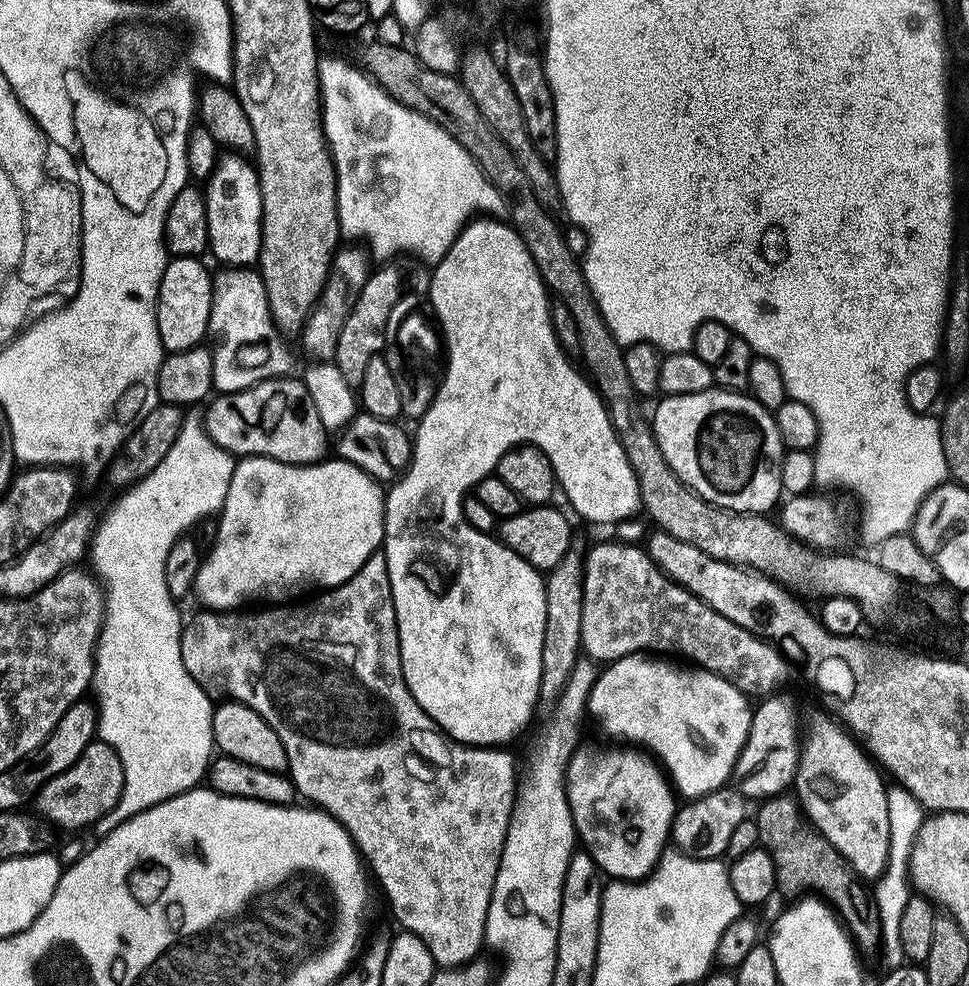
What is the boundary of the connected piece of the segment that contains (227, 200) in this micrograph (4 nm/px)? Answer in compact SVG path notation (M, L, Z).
M228 154L219 161L216 171L206 184L208 197L208 221L210 222L210 242L208 243L211 255L216 255L220 266L228 268L251 269L259 265L260 251L262 250L262 226L264 225L264 203L260 189L260 174L255 167L247 164L247 159L236 154Z

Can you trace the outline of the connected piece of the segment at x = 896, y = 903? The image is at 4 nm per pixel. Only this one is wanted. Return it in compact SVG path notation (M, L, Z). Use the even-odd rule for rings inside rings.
M899 786L893 787L889 791L888 805L890 806L890 858L884 875L875 885L874 899L882 926L882 956L885 956L892 963L890 965L900 966L906 960L900 937L902 934L902 914L906 910L906 902L910 902L910 898L914 895L912 855L921 826L924 825L926 819L926 812L913 796Z

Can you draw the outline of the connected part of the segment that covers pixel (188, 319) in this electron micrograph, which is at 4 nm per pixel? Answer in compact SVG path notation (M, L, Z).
M200 258L195 260L173 259L162 278L156 313L165 353L185 352L191 348L199 348L208 340L214 276L211 271L208 273L204 262Z

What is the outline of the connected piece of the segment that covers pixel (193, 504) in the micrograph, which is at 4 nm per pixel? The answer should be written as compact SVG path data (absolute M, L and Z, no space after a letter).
M189 411L182 434L174 442L174 450L166 454L162 466L121 495L124 497L109 510L108 517L99 521L92 538L90 568L104 589L106 607L104 628L96 646L96 673L91 691L100 714L99 739L116 751L126 770L124 793L118 806L94 825L97 837L114 834L130 818L201 787L209 775L217 747L212 720L214 700L190 678L186 662L182 662L185 621L180 620L177 601L166 586L166 558L170 558L170 550L197 524L223 513L236 465L234 457L209 438L201 413Z

